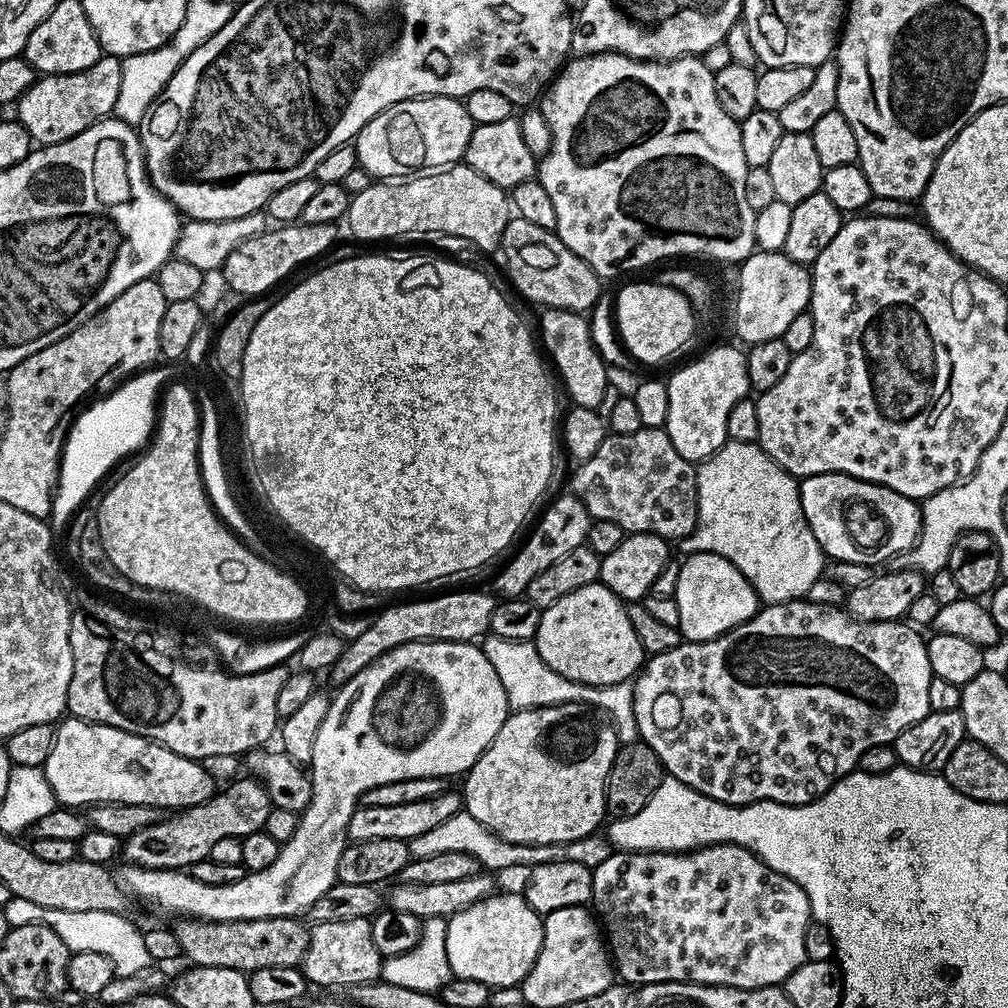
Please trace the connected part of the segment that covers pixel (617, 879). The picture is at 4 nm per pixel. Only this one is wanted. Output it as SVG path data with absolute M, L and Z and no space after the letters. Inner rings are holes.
M708 844L701 848L695 848L692 851L634 852L631 853L631 855L626 851L613 851L606 858L606 862L602 862L597 868L592 869L591 907L598 917L598 923L606 941L606 947L612 957L615 975L619 977L623 983L629 986L643 986L645 984L718 984L721 988L741 988L742 990L750 990L751 988L774 988L783 985L785 978L790 974L794 974L794 970L798 970L798 966L802 966L806 960L806 926L813 923L812 907L808 901L806 890L802 890L802 886L798 886L798 882L794 882L790 878L778 874L770 866L766 866L766 862L759 860L751 848L744 848L741 844Z

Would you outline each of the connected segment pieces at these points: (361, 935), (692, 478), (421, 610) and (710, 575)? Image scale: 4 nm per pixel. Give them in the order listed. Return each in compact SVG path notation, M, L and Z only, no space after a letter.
M350 918L346 922L322 922L313 923L308 934L308 949L304 955L302 965L304 979L309 985L320 988L344 988L351 989L353 984L369 984L371 980L381 979L382 957L378 946L374 946L374 934L372 933L371 919Z
M639 428L634 434L618 434L612 432L590 454L590 458L579 461L570 476L571 491L584 503L588 515L593 520L615 522L622 526L625 534L633 532L649 532L658 534L663 540L679 542L691 534L696 528L696 470L693 461L682 458L678 450L674 450L674 442L670 442L664 428Z
M464 588L461 592L444 592L441 596L428 596L425 600L404 600L401 604L390 605L389 608L381 607L373 615L377 616L373 618L372 624L366 625L352 641L350 639L347 641L344 652L330 667L333 685L339 686L350 678L354 678L354 674L358 674L358 670L366 670L366 666L370 666L370 662L378 662L378 658L382 658L382 654L394 650L394 646L402 646L419 640L441 640L442 642L462 642L463 644L479 641L488 632L490 614L494 614L494 606L498 602L497 597L491 591L488 592L479 592L476 588Z
M694 552L683 557L674 598L678 602L680 634L685 641L709 640L746 622L758 611L752 605L750 582L726 558L709 552Z

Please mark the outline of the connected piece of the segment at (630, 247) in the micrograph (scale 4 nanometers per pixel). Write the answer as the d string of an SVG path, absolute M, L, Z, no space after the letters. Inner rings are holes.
M596 52L592 56L576 56L561 67L558 75L547 85L538 107L546 118L552 135L550 150L538 164L538 179L546 186L550 202L554 206L556 236L582 262L586 262L601 278L616 276L619 272L632 272L671 256L705 256L708 260L721 260L724 264L739 265L757 251L754 238L756 212L746 202L746 174L749 167L746 154L742 154L742 138L737 120L730 118L722 106L718 106L718 94L714 94L714 73L706 70L699 56L683 56L677 60L631 60L617 52Z

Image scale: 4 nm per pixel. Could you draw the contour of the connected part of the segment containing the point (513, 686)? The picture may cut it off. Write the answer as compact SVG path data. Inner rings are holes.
M488 634L483 637L482 647L486 658L490 658L490 666L494 666L494 674L498 674L498 679L502 682L502 690L506 690L509 709L545 708L551 704L575 704L577 702L591 704L610 717L621 743L637 741L639 732L634 718L631 683L595 688L589 684L579 684L570 678L562 678L562 674L550 670L550 666L542 662L535 643L530 640L510 642L510 638L498 638Z

